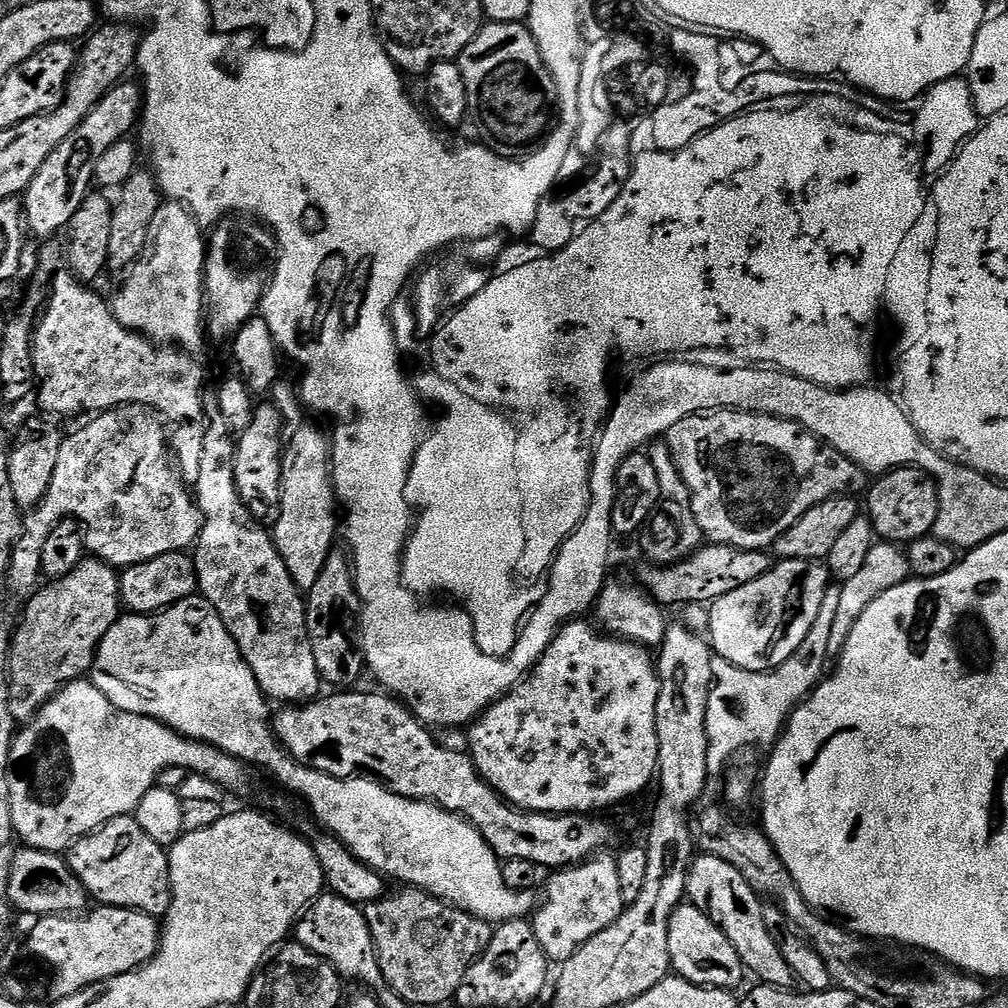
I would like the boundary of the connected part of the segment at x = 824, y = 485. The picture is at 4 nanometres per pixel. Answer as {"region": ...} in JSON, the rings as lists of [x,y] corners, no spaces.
{"region":[[[731,410],[697,414],[690,418],[682,418],[682,422],[678,422],[678,426],[674,426],[666,433],[666,439],[674,454],[674,462],[690,490],[694,518],[698,518],[701,533],[713,544],[725,544],[735,548],[767,549],[782,533],[790,530],[790,526],[794,526],[794,522],[798,522],[798,518],[802,518],[802,514],[806,514],[806,510],[826,502],[831,496],[863,493],[870,484],[869,473],[863,472],[851,458],[839,452],[837,448],[831,448],[830,445],[825,444],[819,436],[815,436],[813,432],[809,432],[807,428],[796,421],[783,420],[781,416],[763,416],[761,412],[733,412]]]}

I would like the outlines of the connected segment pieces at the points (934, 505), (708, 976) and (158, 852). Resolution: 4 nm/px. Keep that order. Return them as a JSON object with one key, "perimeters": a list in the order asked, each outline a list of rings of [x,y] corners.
{"perimeters":[[[[894,468],[890,472],[883,473],[880,480],[867,489],[868,508],[866,504],[866,515],[872,521],[872,529],[876,532],[877,537],[884,542],[911,542],[921,540],[924,536],[929,535],[935,529],[938,510],[940,509],[940,493],[937,481],[933,480],[928,473],[921,468]]],[[[686,902],[676,908],[670,920],[669,954],[671,969],[679,976],[695,985],[716,989],[739,989],[746,977],[744,963],[741,962],[733,943],[726,934],[700,908]]],[[[135,815],[119,816],[109,824],[103,824],[95,832],[83,836],[67,849],[66,859],[70,870],[82,882],[89,897],[97,905],[109,908],[129,908],[145,912],[157,918],[168,915],[168,907],[172,901],[172,883],[168,869],[168,852],[166,848],[150,838],[142,826],[136,821]]]]}

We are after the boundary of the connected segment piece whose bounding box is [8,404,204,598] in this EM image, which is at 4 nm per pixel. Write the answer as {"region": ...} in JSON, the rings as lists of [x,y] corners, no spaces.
{"region":[[[126,404],[93,415],[89,420],[92,420],[89,424],[82,425],[69,436],[67,433],[61,439],[58,466],[54,466],[50,490],[46,490],[39,504],[23,517],[20,537],[12,549],[12,565],[8,571],[11,591],[15,595],[17,592],[21,598],[31,596],[41,583],[42,546],[46,546],[46,538],[50,538],[50,530],[59,520],[71,518],[80,521],[85,531],[87,551],[95,559],[104,560],[117,570],[150,562],[150,558],[158,558],[162,554],[191,549],[200,537],[204,515],[174,463],[170,436],[164,433],[165,425],[161,417],[143,404]]]}

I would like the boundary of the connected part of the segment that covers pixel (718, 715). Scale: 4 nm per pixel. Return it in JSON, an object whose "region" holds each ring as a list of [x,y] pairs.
{"region":[[[828,587],[822,598],[822,607],[818,609],[818,618],[814,618],[814,626],[810,626],[810,634],[806,634],[806,642],[802,642],[802,646],[798,646],[798,650],[794,650],[794,654],[790,654],[782,666],[771,672],[742,670],[725,660],[713,659],[712,689],[706,706],[709,773],[723,773],[729,767],[727,764],[743,748],[752,748],[755,744],[771,745],[783,732],[788,717],[812,695],[813,688],[824,679],[824,664],[827,665],[830,660],[827,651],[834,618],[837,617],[839,594],[839,587]]]}

